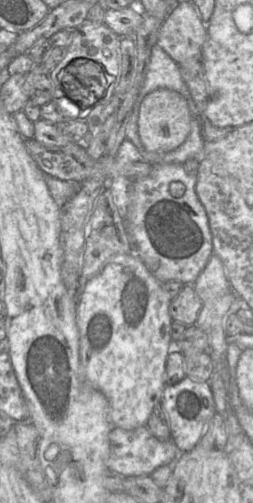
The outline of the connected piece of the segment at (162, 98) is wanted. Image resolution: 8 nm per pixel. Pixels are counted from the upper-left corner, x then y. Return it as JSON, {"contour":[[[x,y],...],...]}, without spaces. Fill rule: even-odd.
{"contour":[[[171,89],[150,92],[140,106],[138,120],[139,137],[149,152],[170,152],[184,143],[190,133],[192,114],[183,95]]]}

